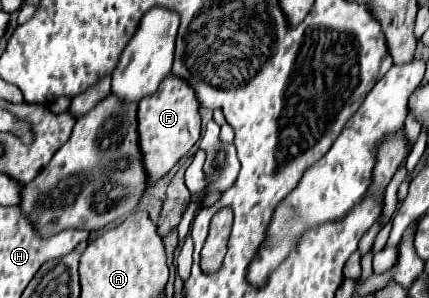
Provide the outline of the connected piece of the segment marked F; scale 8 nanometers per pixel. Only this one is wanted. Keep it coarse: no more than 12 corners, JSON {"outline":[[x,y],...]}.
{"outline":[[179,76],[139,102],[149,184],[201,136],[199,100]]}

